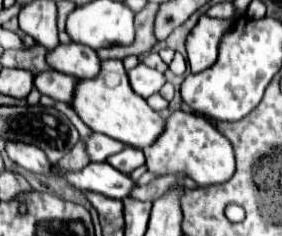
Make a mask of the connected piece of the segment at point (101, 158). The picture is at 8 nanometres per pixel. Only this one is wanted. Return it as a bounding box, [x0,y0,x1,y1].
[83,132,125,162]

